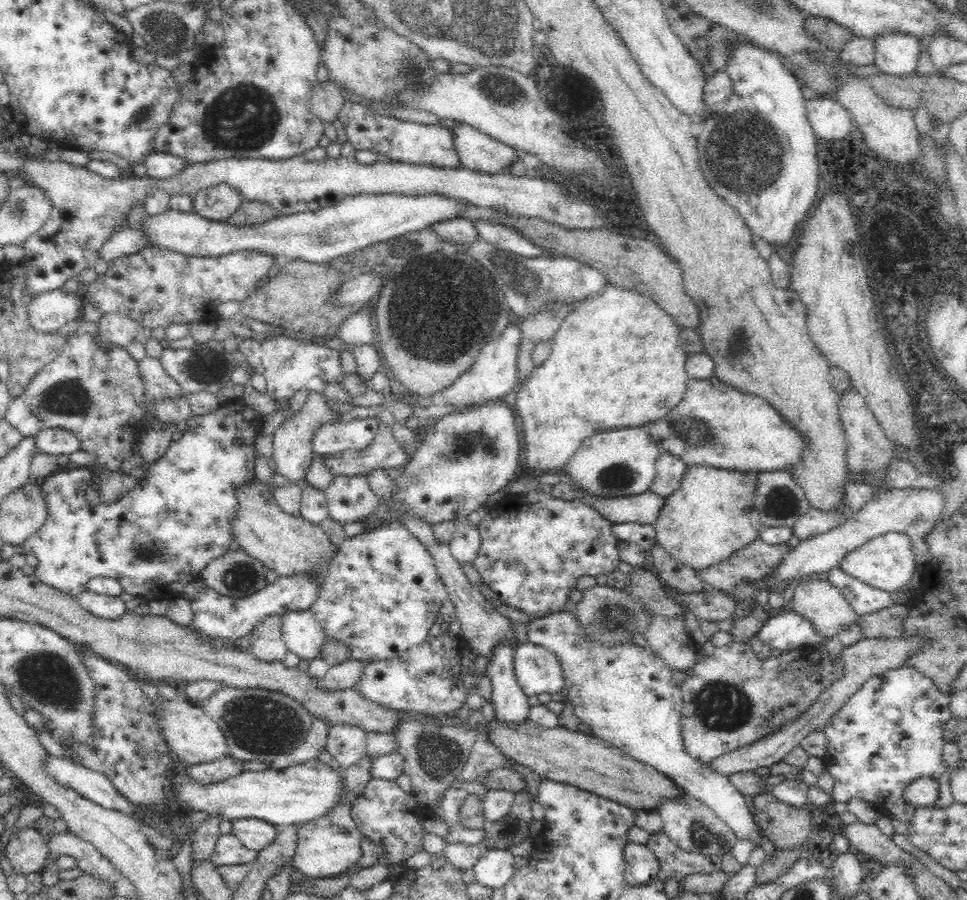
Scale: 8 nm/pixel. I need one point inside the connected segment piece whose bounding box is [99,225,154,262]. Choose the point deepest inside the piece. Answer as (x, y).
(126, 240)

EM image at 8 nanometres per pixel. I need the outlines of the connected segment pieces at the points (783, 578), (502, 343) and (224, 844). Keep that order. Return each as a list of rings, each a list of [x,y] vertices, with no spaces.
[[[911,487],[888,489],[887,492],[876,493],[860,510],[854,513],[852,518],[846,519],[840,526],[836,526],[824,534],[800,540],[797,546],[784,554],[784,558],[780,560],[778,566],[770,574],[764,576],[760,583],[756,584],[757,587],[770,588],[770,590],[767,589],[767,608],[778,610],[785,607],[782,588],[785,588],[790,581],[816,577],[832,568],[838,568],[848,552],[852,552],[871,538],[887,532],[903,532],[910,537],[916,564],[919,568],[924,563],[930,562],[928,547],[920,542],[941,520],[941,514],[947,501],[945,498],[944,490]]]
[[[513,317],[513,320],[506,326],[502,335],[488,342],[482,348],[474,366],[464,372],[450,388],[446,388],[442,392],[442,396],[457,408],[482,405],[488,401],[496,401],[503,398],[509,399],[518,386],[517,366],[520,344],[522,344],[520,321]]]
[[[222,834],[216,842],[214,852],[209,861],[216,868],[234,864],[252,863],[257,858],[257,852],[247,850],[232,834]]]

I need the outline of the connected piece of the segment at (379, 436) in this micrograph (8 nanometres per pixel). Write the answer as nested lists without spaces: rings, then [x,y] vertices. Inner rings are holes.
[[[380,421],[380,428],[372,442],[362,450],[338,450],[334,454],[324,455],[324,467],[336,475],[362,476],[368,475],[376,468],[396,468],[406,462],[402,447],[395,441],[391,427]]]

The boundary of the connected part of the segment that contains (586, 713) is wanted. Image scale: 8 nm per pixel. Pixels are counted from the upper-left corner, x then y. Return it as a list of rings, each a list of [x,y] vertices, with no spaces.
[[[558,611],[555,613],[547,614],[546,616],[535,618],[528,624],[528,636],[527,642],[532,644],[539,644],[544,648],[547,648],[550,652],[553,652],[559,663],[561,664],[562,674],[564,677],[564,686],[568,689],[568,698],[572,700],[573,708],[575,710],[576,716],[580,718],[581,726],[589,726],[592,730],[592,734],[596,738],[605,740],[607,743],[610,743],[612,746],[620,749],[626,756],[638,760],[641,763],[652,766],[658,772],[665,774],[667,777],[672,779],[679,787],[682,787],[687,794],[701,800],[706,806],[710,807],[715,813],[716,817],[720,818],[728,826],[728,829],[731,832],[734,832],[737,840],[747,840],[752,843],[752,850],[755,848],[761,848],[761,832],[764,834],[764,831],[760,829],[759,823],[755,821],[755,818],[750,810],[750,804],[746,803],[746,795],[742,794],[730,781],[728,776],[723,774],[716,773],[712,771],[706,763],[698,761],[684,750],[681,730],[680,730],[680,720],[682,719],[682,709],[684,701],[682,700],[681,687],[678,683],[672,679],[672,669],[668,668],[664,661],[650,648],[640,647],[634,643],[618,643],[612,647],[606,645],[601,645],[592,641],[592,639],[586,639],[585,633],[582,631],[582,626],[577,622],[576,615],[570,612]]]

